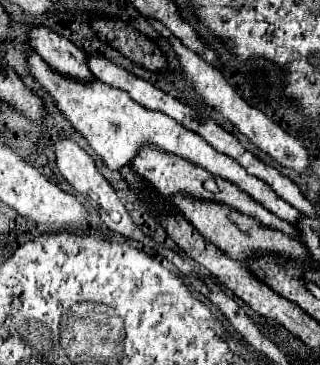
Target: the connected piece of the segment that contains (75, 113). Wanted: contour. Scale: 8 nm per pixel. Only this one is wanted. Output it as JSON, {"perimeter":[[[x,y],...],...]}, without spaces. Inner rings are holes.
{"perimeter":[[[38,53],[28,55],[28,65],[32,75],[38,79],[38,83],[46,87],[48,93],[54,97],[58,109],[88,139],[90,147],[104,159],[104,163],[112,171],[118,171],[122,165],[132,161],[132,157],[136,157],[136,153],[140,151],[140,145],[160,145],[160,149],[164,149],[166,153],[178,153],[178,157],[188,157],[188,161],[200,165],[202,169],[208,169],[208,173],[236,183],[244,193],[248,193],[254,201],[264,205],[276,217],[292,225],[296,225],[296,221],[300,219],[298,211],[292,205],[288,205],[282,197],[278,197],[266,183],[260,183],[258,177],[246,173],[246,169],[240,163],[236,163],[232,157],[218,153],[198,133],[188,131],[178,121],[172,121],[168,115],[138,105],[134,99],[130,99],[126,91],[110,87],[102,81],[92,81],[86,85],[78,81],[68,81],[66,77],[54,73]]]}

